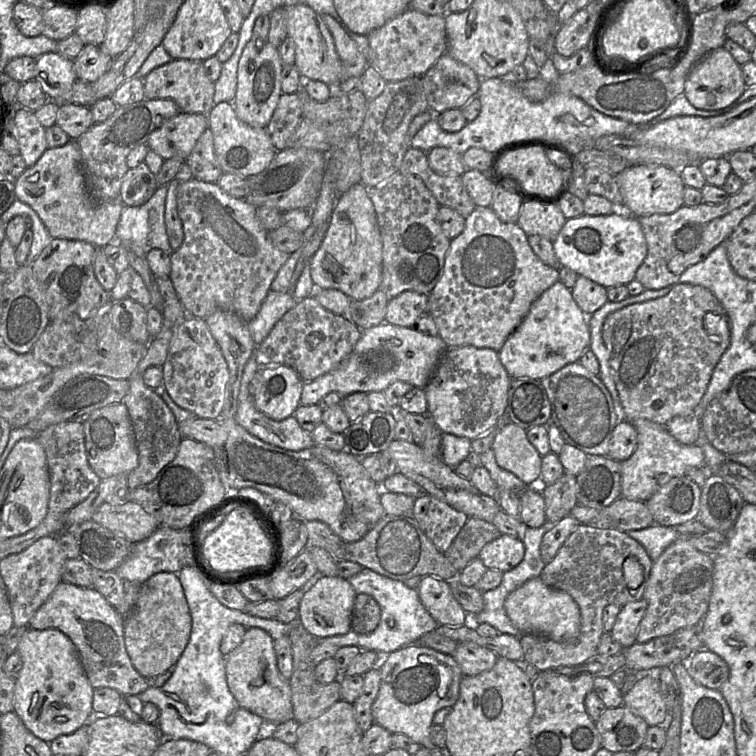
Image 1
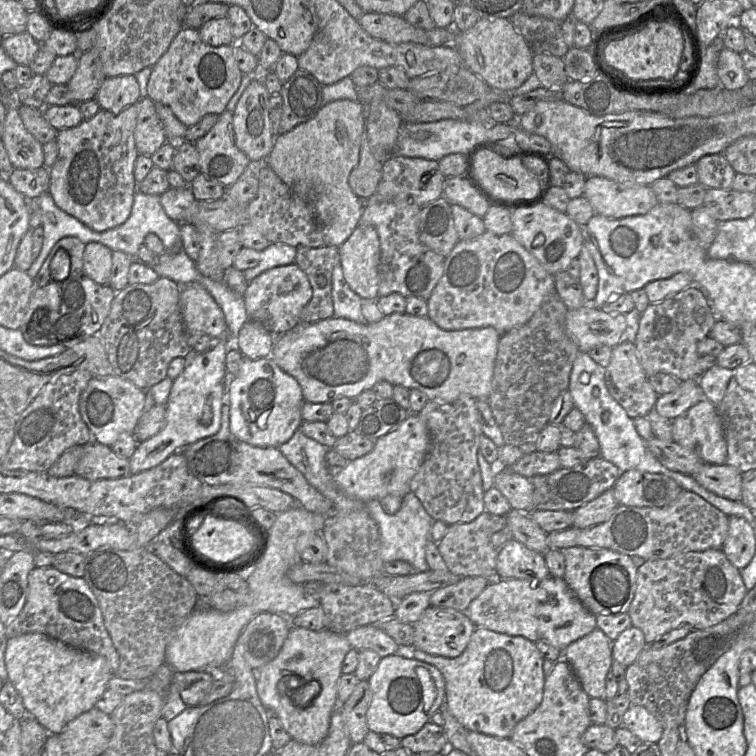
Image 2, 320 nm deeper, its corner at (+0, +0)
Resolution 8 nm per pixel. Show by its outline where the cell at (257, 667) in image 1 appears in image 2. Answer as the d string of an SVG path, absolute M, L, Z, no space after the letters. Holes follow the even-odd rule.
M292 626L278 655L256 672L258 697L270 714L276 715L290 737L298 742L315 745L328 734L330 718L338 707L337 684L342 675L342 662L352 649L345 634L324 629L311 631ZM317 681L320 692L311 701L300 703L304 683ZM298 689L303 689L298 692ZM311 703L311 705L308 705Z

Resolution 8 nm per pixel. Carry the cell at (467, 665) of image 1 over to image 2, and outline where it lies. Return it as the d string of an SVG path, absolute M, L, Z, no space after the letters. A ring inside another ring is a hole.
M428 607L413 624L413 648L446 658L459 657L477 628L466 612Z

